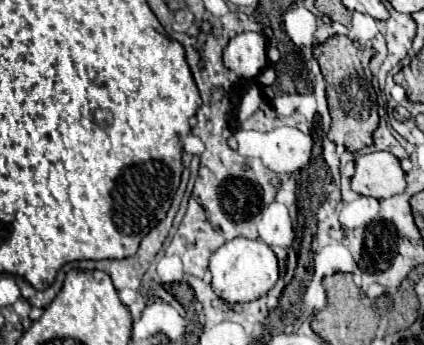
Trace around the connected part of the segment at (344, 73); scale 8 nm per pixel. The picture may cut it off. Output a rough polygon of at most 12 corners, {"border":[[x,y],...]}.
{"border":[[348,36],[314,48],[332,116],[328,138],[372,144],[370,82]]}

